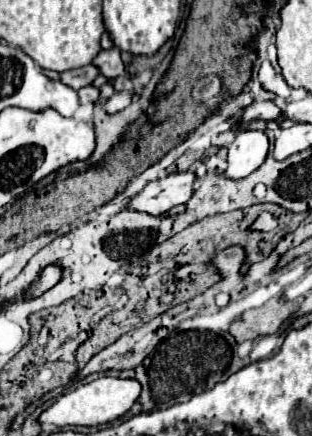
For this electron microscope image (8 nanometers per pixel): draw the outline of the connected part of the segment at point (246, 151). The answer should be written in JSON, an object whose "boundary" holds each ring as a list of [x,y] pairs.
{"boundary":[[[239,131],[229,147],[225,177],[241,179],[257,171],[267,157],[269,141],[263,131]]]}

